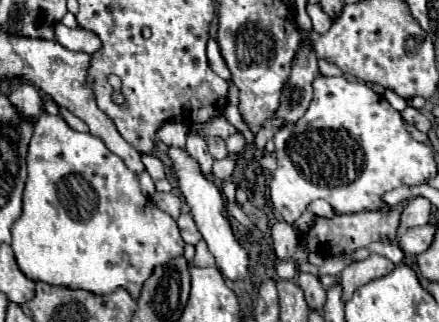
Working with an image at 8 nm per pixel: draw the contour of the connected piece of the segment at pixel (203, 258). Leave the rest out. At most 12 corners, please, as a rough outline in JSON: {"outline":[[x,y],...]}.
{"outline":[[206,241],[196,243],[194,263],[214,265],[214,257],[206,249]]}

